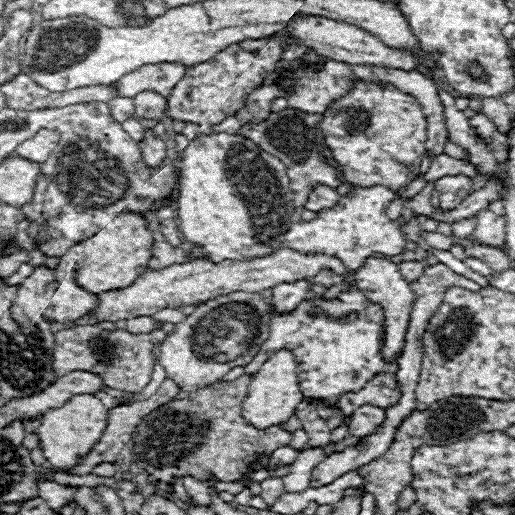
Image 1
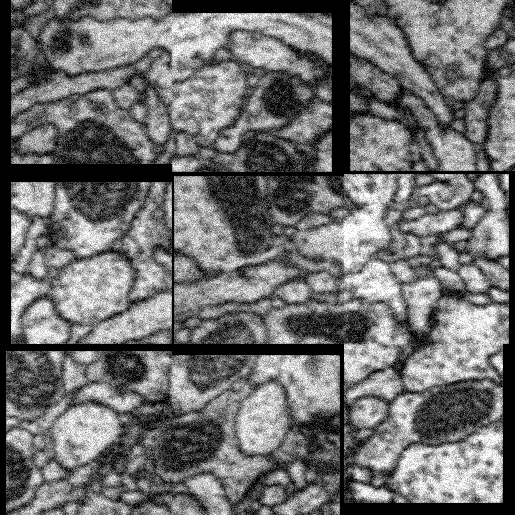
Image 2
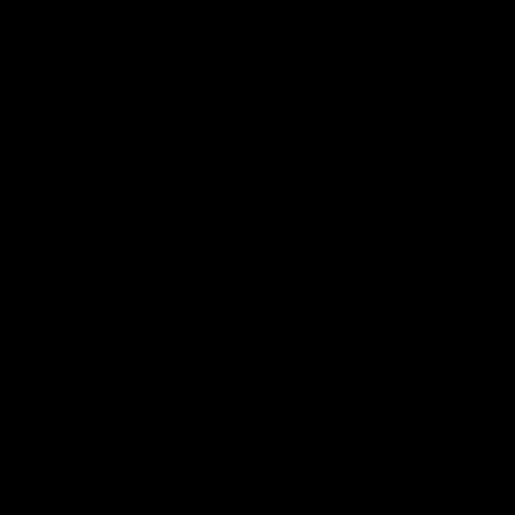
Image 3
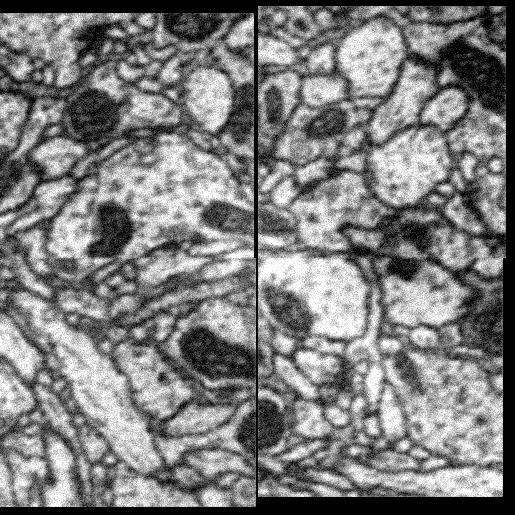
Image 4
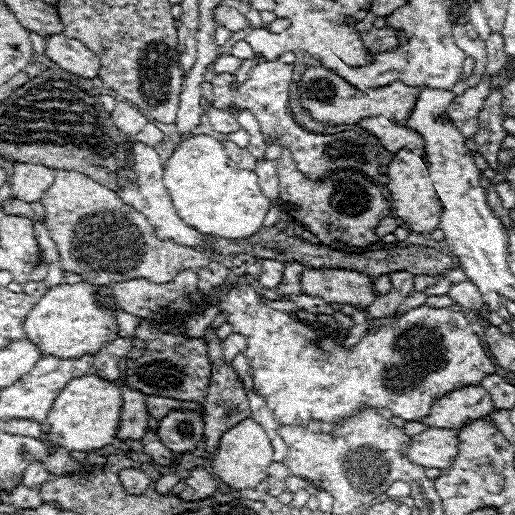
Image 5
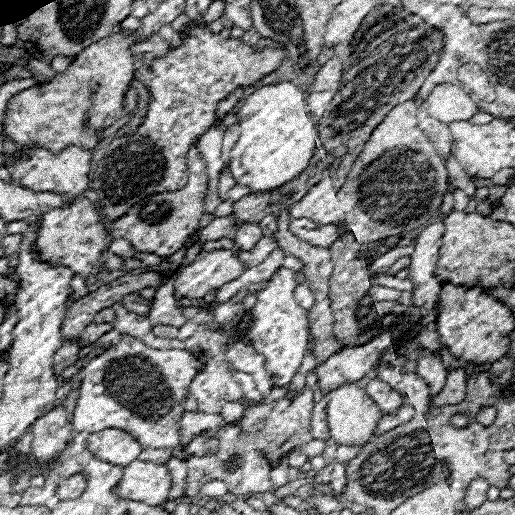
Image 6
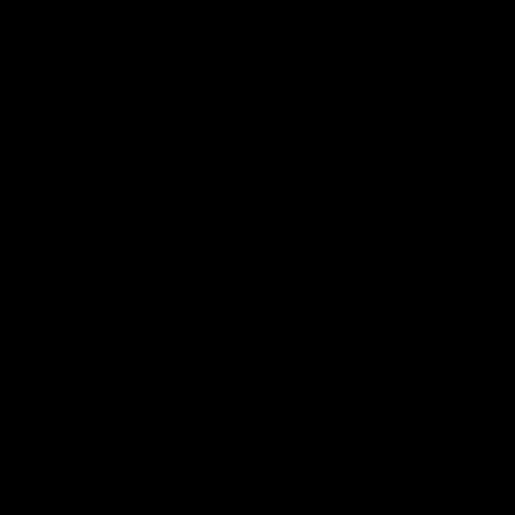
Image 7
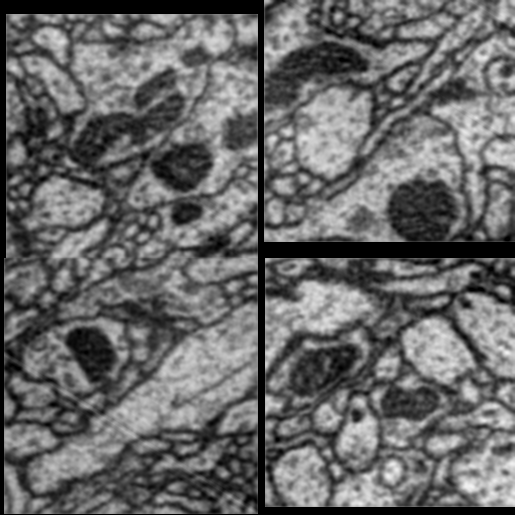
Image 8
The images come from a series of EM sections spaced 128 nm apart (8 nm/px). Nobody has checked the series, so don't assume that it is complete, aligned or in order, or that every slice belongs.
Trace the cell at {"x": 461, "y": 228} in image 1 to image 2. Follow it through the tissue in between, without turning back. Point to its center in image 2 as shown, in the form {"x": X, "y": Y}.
{"x": 474, "y": 213}

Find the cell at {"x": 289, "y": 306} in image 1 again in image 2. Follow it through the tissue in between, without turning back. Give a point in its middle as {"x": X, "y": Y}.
{"x": 296, "y": 291}

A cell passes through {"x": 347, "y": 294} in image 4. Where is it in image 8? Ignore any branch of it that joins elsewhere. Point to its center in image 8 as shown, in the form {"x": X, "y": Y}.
{"x": 330, "y": 128}

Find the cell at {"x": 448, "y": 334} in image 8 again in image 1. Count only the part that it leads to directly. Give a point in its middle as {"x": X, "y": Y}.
{"x": 69, "y": 433}

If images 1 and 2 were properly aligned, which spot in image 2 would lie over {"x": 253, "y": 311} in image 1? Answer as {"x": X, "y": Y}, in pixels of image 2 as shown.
{"x": 257, "y": 320}

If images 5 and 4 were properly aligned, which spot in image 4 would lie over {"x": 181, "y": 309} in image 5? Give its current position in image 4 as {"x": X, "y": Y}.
{"x": 315, "y": 198}

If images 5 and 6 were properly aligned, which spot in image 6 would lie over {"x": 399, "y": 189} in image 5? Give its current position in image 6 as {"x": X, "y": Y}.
{"x": 98, "y": 218}

